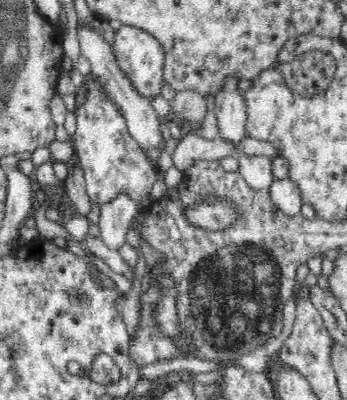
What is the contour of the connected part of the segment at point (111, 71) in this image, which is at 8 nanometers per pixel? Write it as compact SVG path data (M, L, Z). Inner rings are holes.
M77 23L77 38L80 45L80 55L87 57L90 61L91 75L98 79L98 83L104 87L104 91L122 111L126 119L129 136L131 136L143 150L150 150L151 148L165 148L166 140L161 136L159 125L163 119L159 113L154 110L149 98L145 98L139 90L133 86L133 82L129 80L129 76L121 70L121 66L115 60L113 54L113 46L108 44L103 34L97 33L92 27L86 25L78 25Z

